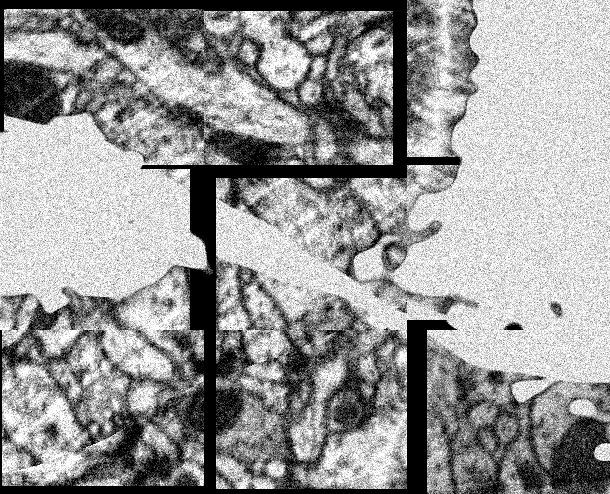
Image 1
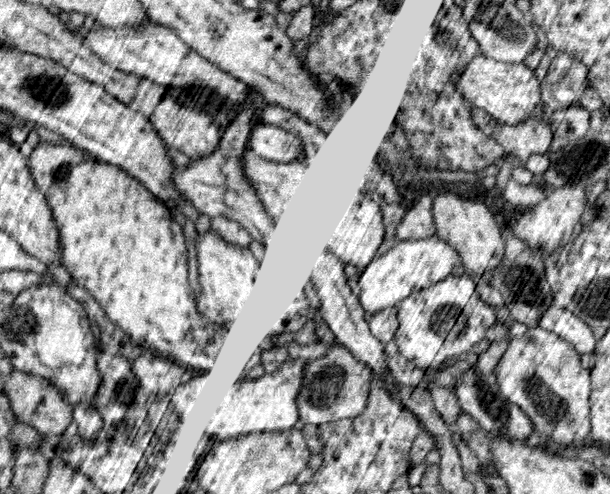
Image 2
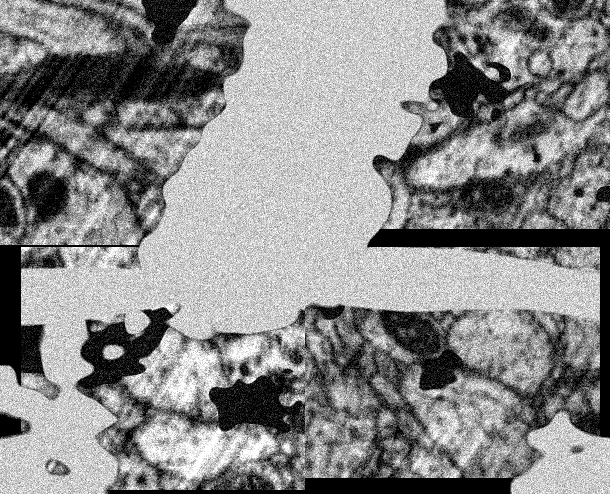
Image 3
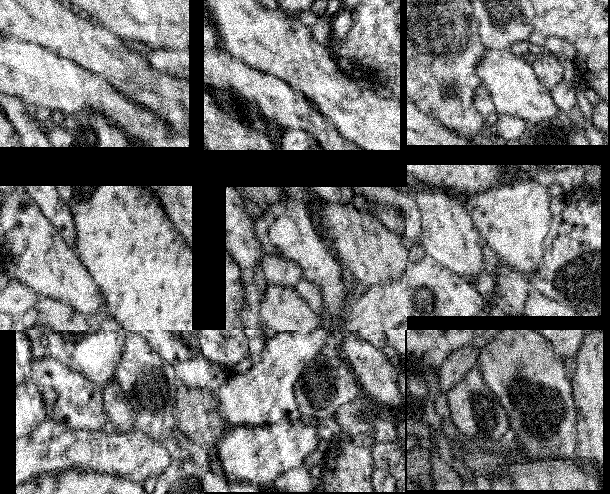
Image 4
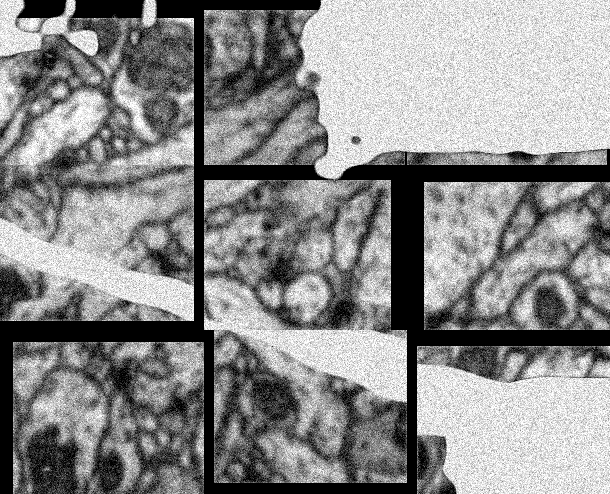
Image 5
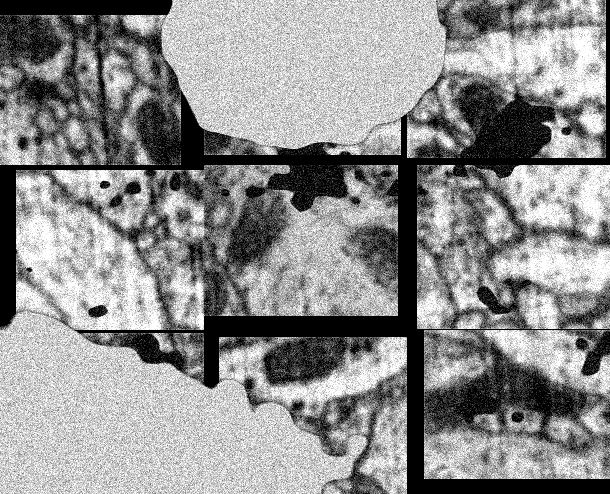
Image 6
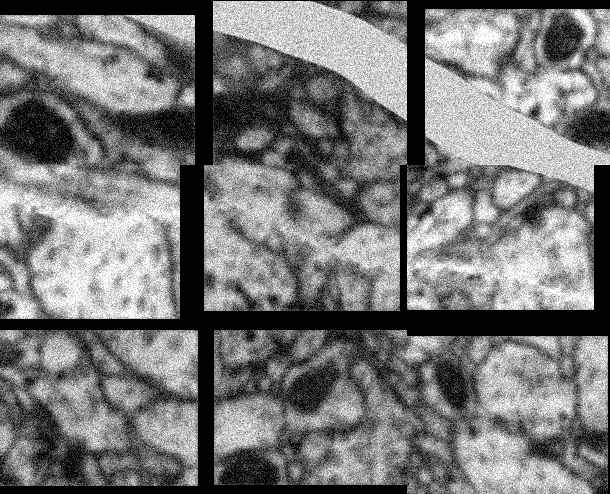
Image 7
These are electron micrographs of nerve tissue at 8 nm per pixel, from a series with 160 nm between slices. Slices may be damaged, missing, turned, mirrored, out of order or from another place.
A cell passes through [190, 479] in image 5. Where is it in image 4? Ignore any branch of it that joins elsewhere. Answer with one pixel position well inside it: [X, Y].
[417, 465]

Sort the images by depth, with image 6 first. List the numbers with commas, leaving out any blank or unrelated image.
6, 3, 7, 2, 4, 5, 1

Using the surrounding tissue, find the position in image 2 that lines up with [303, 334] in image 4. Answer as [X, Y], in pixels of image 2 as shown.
[322, 344]

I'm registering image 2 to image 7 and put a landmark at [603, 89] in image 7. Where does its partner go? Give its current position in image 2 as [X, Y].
[602, 118]

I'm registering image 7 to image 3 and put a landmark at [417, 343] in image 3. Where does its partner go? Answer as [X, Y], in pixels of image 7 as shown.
[433, 366]

